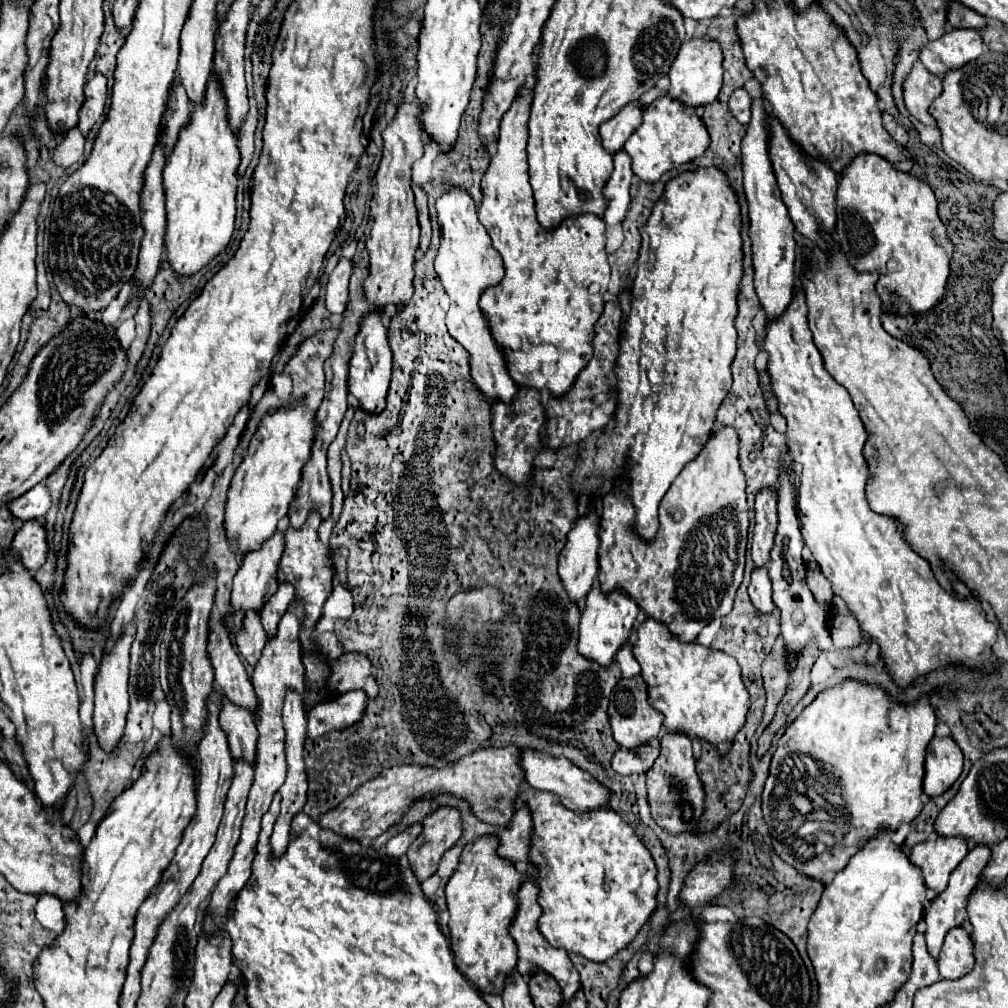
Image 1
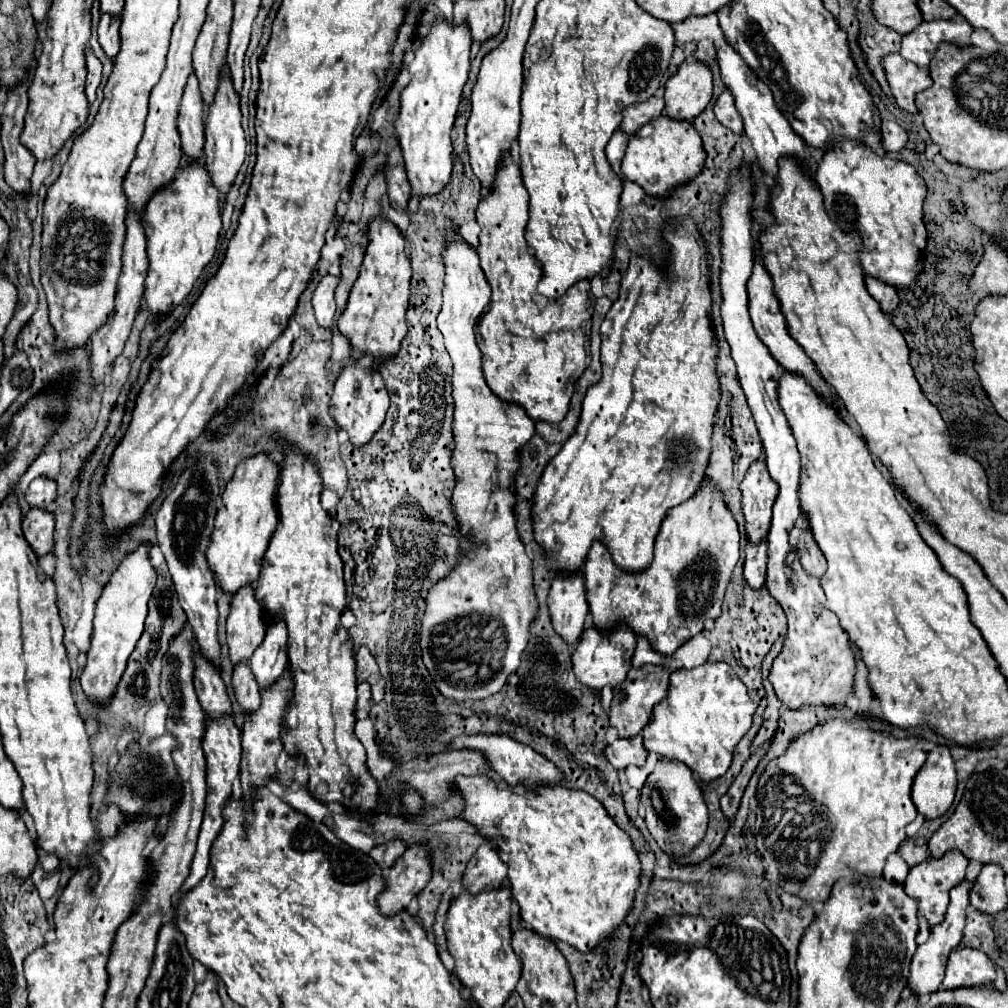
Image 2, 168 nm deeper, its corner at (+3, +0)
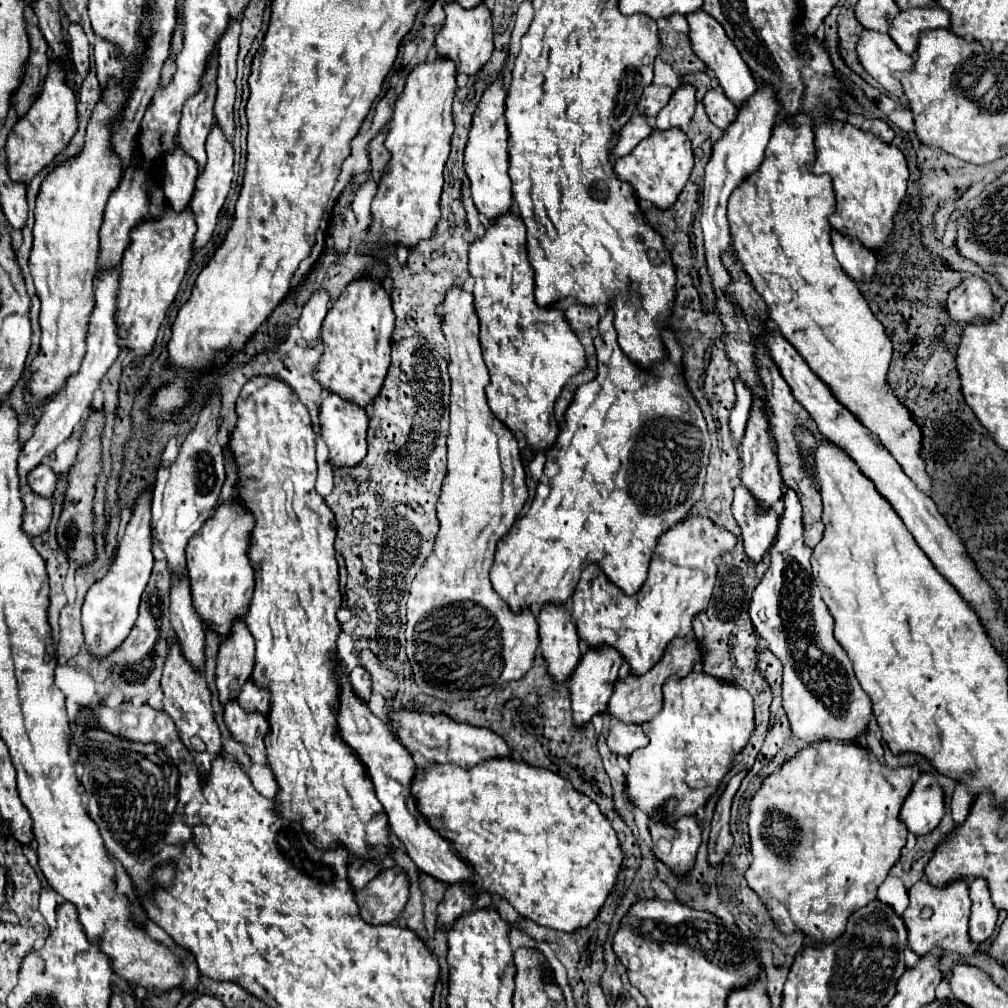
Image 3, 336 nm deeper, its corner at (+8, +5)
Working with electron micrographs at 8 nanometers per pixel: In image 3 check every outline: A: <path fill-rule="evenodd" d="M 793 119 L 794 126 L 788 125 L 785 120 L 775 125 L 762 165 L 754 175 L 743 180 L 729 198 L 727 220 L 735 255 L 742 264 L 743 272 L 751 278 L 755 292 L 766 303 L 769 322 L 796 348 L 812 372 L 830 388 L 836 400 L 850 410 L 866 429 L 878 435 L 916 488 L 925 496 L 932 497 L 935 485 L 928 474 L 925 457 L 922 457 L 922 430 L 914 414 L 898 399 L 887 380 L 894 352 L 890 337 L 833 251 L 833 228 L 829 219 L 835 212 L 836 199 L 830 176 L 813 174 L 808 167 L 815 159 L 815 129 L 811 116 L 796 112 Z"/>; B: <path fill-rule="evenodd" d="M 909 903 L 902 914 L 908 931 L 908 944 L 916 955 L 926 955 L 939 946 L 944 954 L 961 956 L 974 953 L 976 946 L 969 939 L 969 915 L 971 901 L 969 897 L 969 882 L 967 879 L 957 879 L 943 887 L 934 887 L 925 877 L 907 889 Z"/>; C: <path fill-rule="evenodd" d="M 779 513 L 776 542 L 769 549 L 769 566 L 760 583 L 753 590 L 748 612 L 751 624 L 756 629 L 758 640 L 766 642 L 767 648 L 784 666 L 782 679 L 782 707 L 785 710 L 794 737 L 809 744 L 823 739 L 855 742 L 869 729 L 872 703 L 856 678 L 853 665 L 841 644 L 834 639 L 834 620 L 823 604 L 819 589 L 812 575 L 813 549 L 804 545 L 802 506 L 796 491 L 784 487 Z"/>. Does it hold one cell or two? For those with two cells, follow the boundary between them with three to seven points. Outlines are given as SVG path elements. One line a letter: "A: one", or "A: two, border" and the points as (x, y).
A: one
B: one
C: one

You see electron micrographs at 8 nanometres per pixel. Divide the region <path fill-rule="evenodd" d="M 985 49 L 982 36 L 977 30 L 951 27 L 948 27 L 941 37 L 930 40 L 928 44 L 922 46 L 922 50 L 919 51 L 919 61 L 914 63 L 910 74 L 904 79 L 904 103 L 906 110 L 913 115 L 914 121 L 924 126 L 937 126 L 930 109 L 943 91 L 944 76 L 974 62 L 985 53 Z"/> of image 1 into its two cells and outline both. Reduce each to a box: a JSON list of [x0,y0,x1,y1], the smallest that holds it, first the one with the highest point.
[[919,27,985,78],[904,61,943,126]]

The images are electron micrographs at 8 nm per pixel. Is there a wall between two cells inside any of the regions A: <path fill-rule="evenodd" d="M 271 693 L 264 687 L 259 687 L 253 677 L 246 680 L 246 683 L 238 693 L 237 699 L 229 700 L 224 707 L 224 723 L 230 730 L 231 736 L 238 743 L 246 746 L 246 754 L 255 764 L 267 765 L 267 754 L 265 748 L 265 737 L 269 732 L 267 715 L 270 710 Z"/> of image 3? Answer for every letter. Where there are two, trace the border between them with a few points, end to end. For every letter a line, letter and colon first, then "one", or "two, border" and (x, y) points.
A: two, border (237, 698), (237, 701), (246, 710), (256, 710), (266, 715)

